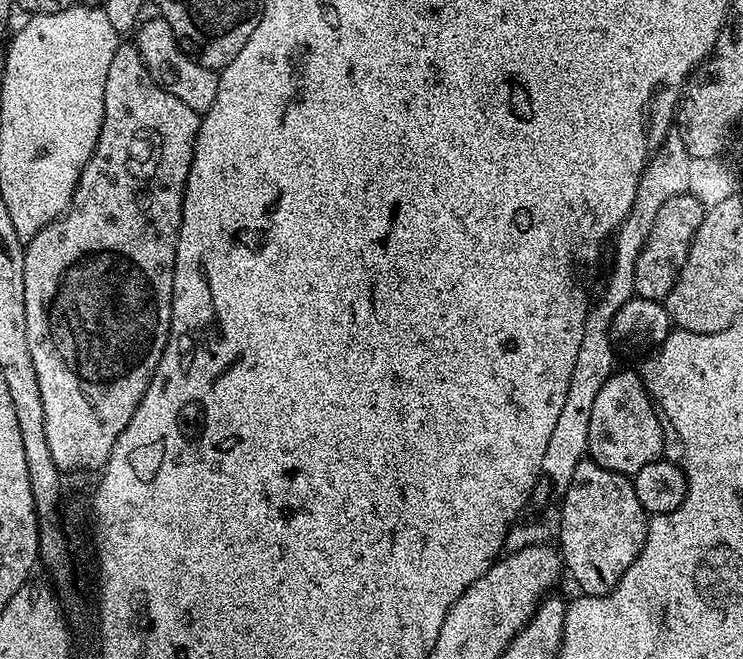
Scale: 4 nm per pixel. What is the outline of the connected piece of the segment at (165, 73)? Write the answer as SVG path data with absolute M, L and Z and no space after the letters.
M163 18L155 19L145 19L134 32L135 46L150 70L150 78L154 78L154 82L162 86L166 94L174 94L174 98L182 98L182 102L186 102L190 110L201 114L208 112L210 106L214 106L214 98L218 94L219 71L191 60L176 44L174 34L170 30L170 22L166 22Z

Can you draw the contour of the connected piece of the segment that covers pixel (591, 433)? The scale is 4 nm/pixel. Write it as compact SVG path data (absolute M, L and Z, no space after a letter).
M613 371L612 377L604 383L602 390L598 390L594 407L590 410L586 452L598 466L629 478L642 470L642 466L650 466L650 462L664 456L662 422L639 371Z

